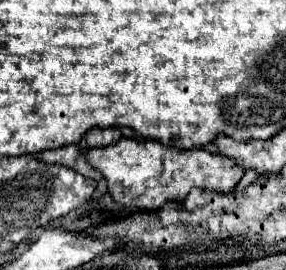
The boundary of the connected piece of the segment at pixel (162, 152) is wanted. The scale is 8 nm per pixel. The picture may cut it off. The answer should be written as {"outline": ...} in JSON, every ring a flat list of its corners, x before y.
{"outline":[[121,138,113,146,83,150,83,156,103,174,107,180,107,192,123,208,159,210,167,200,183,200,191,188,227,194,243,176,243,170,221,154,213,154,205,148,181,150,153,140,137,142,133,138]]}

